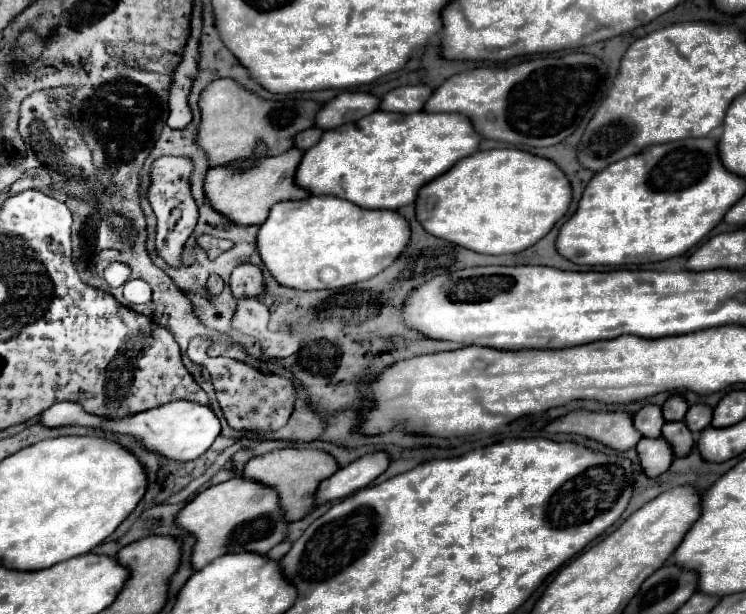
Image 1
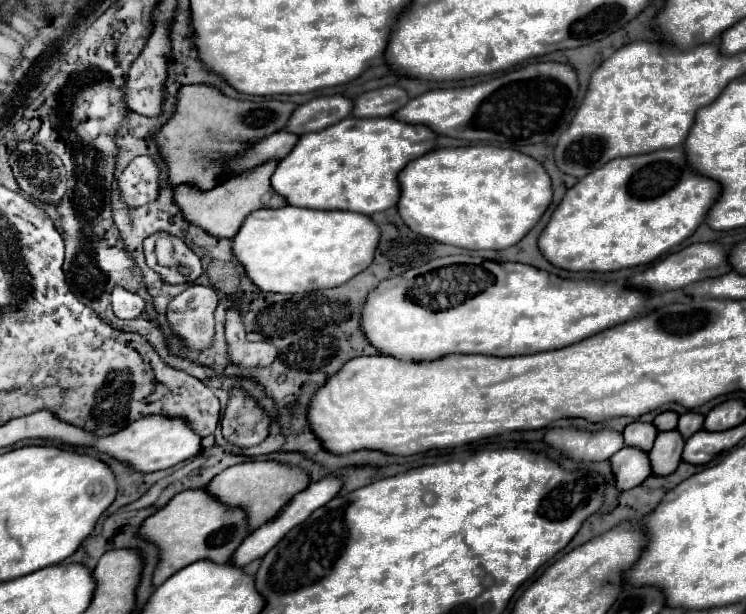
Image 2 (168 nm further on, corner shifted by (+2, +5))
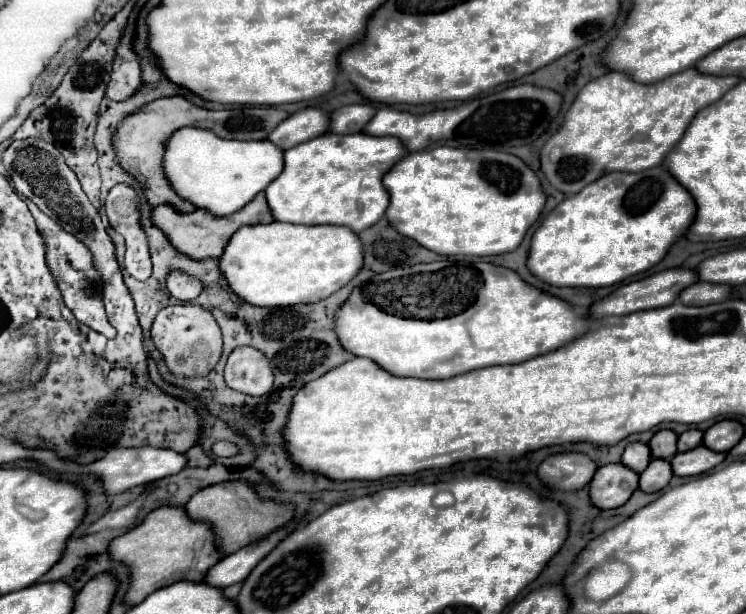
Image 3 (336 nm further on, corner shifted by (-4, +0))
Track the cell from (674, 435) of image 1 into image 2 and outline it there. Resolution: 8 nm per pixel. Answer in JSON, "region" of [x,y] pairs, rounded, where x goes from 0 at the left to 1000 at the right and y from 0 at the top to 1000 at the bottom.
{"region":[[[895,700],[885,704],[877,730],[871,733],[871,752],[874,752],[874,769],[877,772],[901,772],[909,756],[914,752],[914,736],[917,736],[917,710],[909,700]]]}

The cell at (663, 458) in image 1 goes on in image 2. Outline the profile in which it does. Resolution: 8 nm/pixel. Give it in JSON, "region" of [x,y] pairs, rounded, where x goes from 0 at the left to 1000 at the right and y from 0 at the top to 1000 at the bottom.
{"region":[[[836,726],[820,743],[820,765],[826,772],[826,792],[831,798],[842,798],[858,792],[871,772],[871,743],[850,726]]]}

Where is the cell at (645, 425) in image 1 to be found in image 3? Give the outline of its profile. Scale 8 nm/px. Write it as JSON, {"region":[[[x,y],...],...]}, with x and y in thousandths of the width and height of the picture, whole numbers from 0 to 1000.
{"region":[[[845,721],[834,741],[834,754],[853,770],[861,770],[871,754],[871,731],[863,721]]]}

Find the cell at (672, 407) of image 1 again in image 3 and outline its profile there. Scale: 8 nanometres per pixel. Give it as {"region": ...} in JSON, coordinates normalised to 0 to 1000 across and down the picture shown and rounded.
{"region":[[[890,699],[882,702],[874,715],[871,715],[871,738],[877,748],[898,748],[906,741],[906,705]]]}

